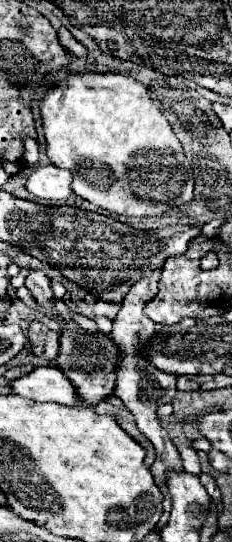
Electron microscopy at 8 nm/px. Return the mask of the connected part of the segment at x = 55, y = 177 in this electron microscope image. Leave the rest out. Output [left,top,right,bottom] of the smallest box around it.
[25,164,73,200]

